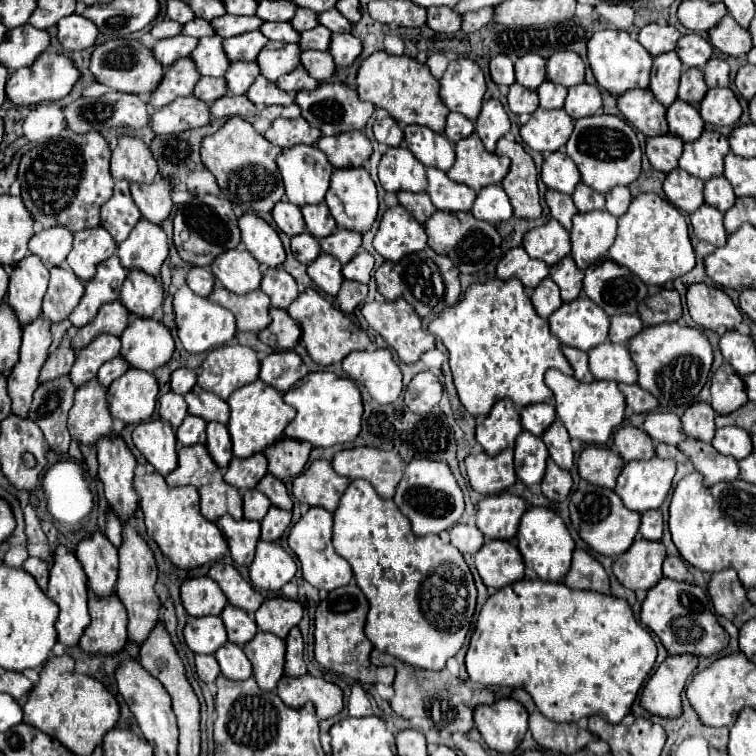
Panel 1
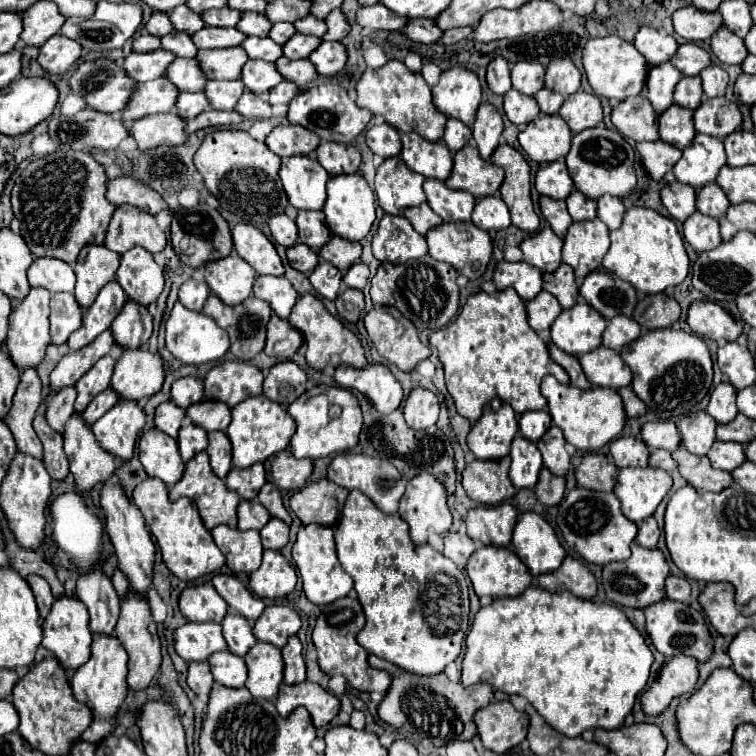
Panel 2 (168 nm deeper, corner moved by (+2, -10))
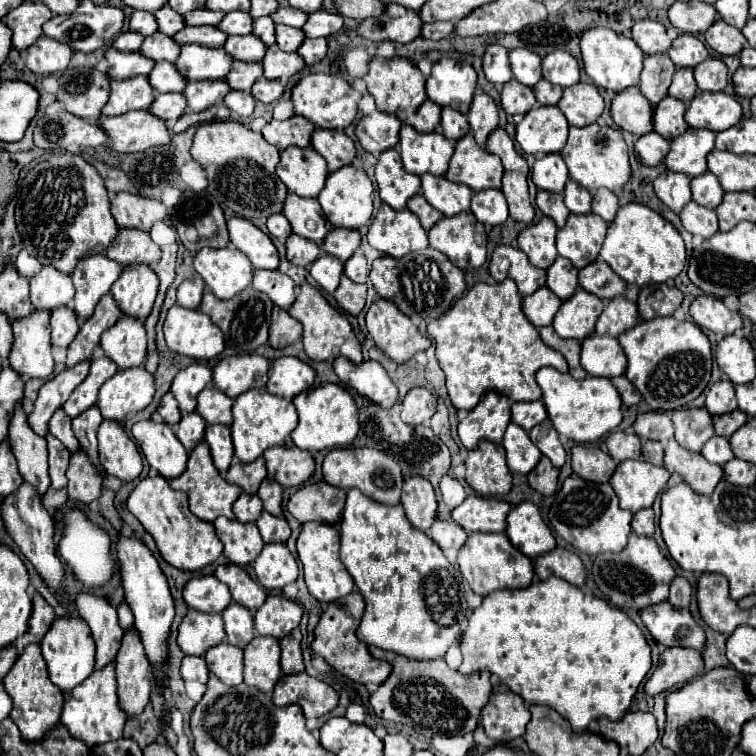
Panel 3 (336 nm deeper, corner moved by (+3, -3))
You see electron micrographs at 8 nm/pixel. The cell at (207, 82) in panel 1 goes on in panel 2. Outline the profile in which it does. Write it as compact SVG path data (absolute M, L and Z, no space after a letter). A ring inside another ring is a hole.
M183 92L179 98L177 98L177 116L181 116L183 120L191 120L195 118L199 112L207 110L209 104L207 104L207 98L203 92Z

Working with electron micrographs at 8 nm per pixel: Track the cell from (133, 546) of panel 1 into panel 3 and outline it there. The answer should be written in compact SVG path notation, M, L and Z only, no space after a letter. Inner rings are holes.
M130 627L122 637L122 647L116 655L118 699L126 715L138 715L150 701L152 663L140 641L136 627Z

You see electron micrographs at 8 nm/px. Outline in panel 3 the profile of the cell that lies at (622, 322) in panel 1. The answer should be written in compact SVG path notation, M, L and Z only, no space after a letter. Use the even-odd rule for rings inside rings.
M620 295L606 303L606 307L596 323L596 333L618 337L620 333L636 327L638 323L640 323L640 315L638 315L636 303L632 303Z

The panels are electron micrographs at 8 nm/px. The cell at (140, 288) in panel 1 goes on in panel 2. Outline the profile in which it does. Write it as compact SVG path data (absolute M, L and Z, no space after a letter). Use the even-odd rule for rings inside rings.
M127 300L121 314L111 324L115 344L129 350L143 348L151 336L151 330L153 330L153 318L149 310L131 300Z

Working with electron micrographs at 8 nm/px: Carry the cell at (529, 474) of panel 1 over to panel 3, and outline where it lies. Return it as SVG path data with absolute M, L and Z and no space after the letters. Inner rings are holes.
M510 423L506 429L504 449L506 449L508 469L514 475L528 475L542 457L538 447L530 441L528 433L514 423Z

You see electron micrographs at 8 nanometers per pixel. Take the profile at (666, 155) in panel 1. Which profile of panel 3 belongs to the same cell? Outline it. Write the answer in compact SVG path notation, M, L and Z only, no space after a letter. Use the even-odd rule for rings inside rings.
M656 131L642 135L634 147L636 147L642 163L648 167L656 167L670 151L670 143L664 137L660 137Z

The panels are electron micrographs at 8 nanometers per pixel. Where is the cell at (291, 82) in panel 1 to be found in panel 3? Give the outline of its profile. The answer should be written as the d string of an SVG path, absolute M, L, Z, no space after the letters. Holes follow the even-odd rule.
M260 77L254 87L252 87L252 95L262 101L262 103L272 103L272 101L278 101L284 93L284 85L280 79L266 79L266 77Z

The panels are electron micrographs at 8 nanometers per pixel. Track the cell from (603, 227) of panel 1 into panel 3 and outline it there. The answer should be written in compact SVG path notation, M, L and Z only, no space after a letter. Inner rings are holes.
M594 213L570 215L566 227L560 229L556 237L558 253L570 259L576 269L590 265L600 253L602 241L606 237L606 227L608 223Z

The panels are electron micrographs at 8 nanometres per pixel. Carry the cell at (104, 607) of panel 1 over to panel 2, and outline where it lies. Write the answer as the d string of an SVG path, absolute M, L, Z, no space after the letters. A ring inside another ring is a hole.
M93 636L89 662L85 662L71 678L73 696L93 712L93 722L81 734L81 740L99 744L101 740L105 740L107 736L113 734L113 730L117 726L119 706L123 704L123 700L127 696L125 676L127 676L127 652L121 646L121 642L115 636Z

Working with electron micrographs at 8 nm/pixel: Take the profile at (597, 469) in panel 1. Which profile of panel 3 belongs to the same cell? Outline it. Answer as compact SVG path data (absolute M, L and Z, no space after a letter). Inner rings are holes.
M574 445L570 451L572 469L578 477L592 483L608 483L616 471L614 459L594 445Z

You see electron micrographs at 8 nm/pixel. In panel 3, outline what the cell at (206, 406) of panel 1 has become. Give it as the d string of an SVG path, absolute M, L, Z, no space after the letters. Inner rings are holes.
M206 387L198 395L198 405L196 413L200 413L208 423L220 423L220 425L230 425L232 423L232 399L220 393L216 387Z

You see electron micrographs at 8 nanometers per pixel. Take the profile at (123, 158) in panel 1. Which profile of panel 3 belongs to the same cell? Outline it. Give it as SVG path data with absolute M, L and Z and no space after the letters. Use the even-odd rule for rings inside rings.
M118 191L112 199L112 215L118 227L136 227L150 231L152 223L166 219L168 211L162 201L128 191Z

